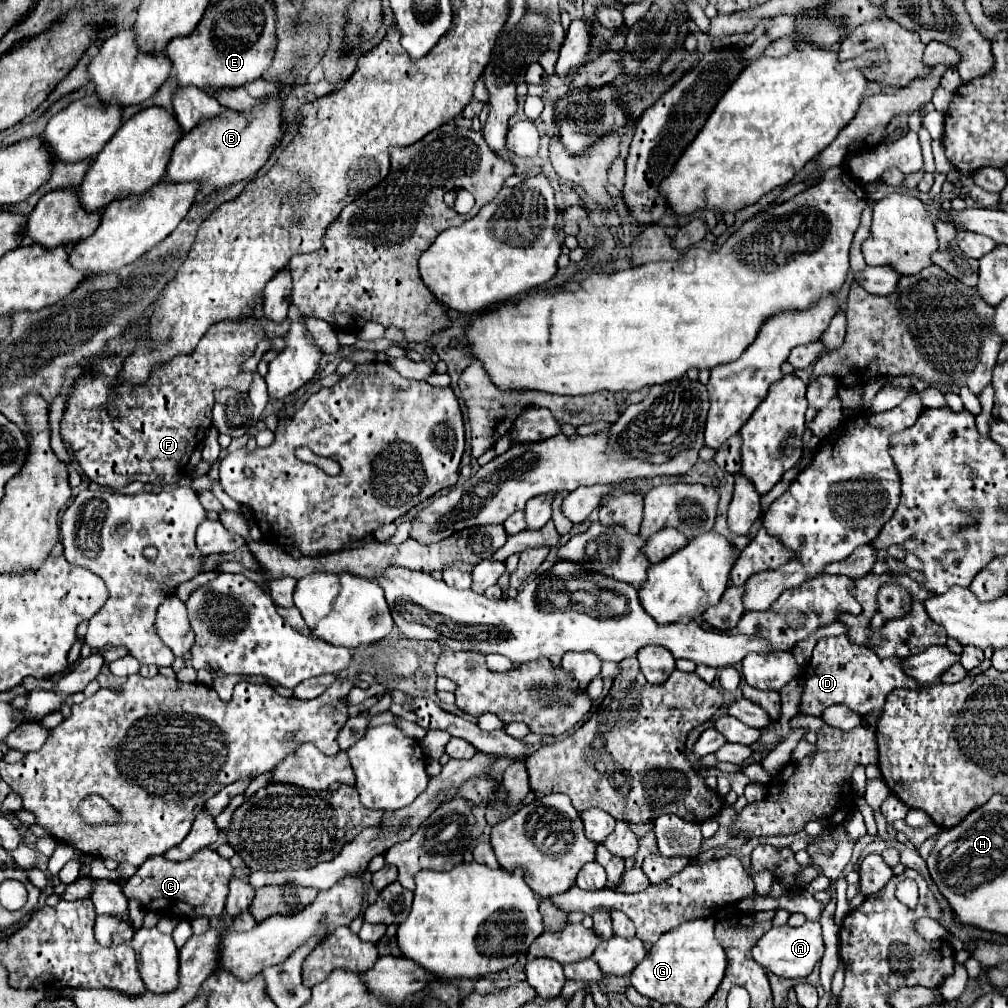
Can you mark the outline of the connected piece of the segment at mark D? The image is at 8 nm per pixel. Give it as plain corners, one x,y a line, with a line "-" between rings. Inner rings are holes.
846,635
820,639
814,647
810,663
804,667
804,677
806,679
804,679
800,713
816,717
820,717
822,711
832,705
846,705
864,717
872,709
880,711
884,707
886,695
892,689
920,687
916,679
908,677
902,671
900,659
880,659
874,651
862,645
852,645
846,639

